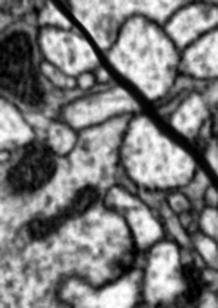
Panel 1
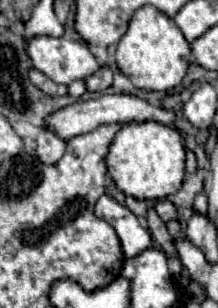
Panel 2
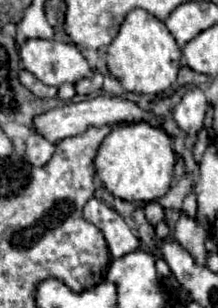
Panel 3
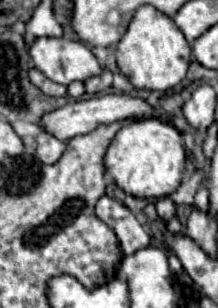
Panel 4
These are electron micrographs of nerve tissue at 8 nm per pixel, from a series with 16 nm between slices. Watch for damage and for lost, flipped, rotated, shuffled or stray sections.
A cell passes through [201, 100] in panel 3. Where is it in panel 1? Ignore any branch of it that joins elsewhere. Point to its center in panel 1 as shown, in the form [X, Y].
[187, 119]

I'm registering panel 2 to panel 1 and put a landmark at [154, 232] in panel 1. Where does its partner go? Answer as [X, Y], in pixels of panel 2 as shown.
[142, 242]

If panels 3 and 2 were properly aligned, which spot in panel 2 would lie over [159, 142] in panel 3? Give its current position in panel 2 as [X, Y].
[170, 138]

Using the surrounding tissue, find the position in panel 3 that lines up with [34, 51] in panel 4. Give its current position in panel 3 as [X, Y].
[25, 53]

